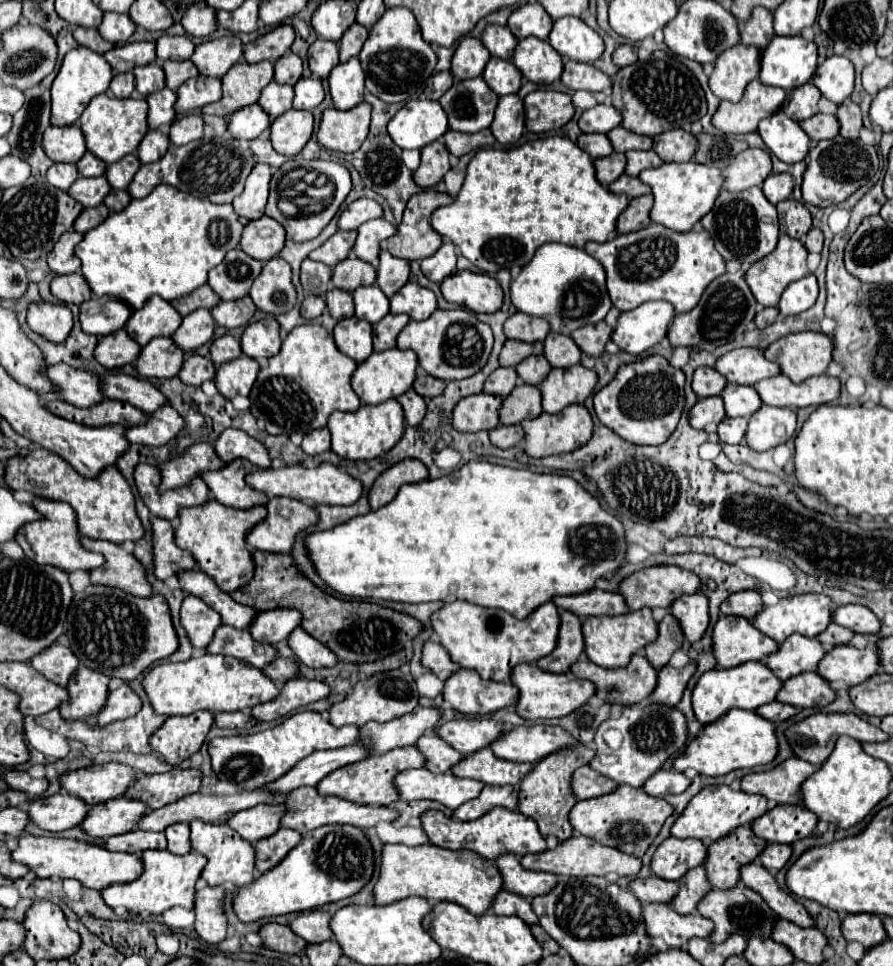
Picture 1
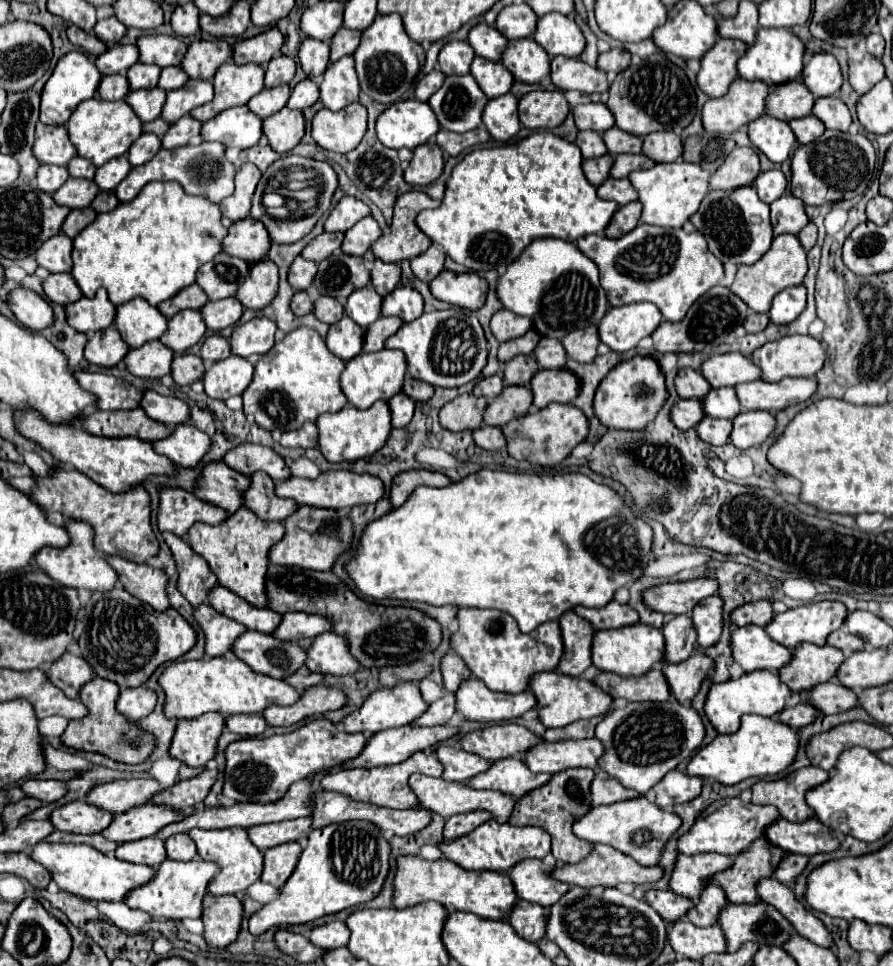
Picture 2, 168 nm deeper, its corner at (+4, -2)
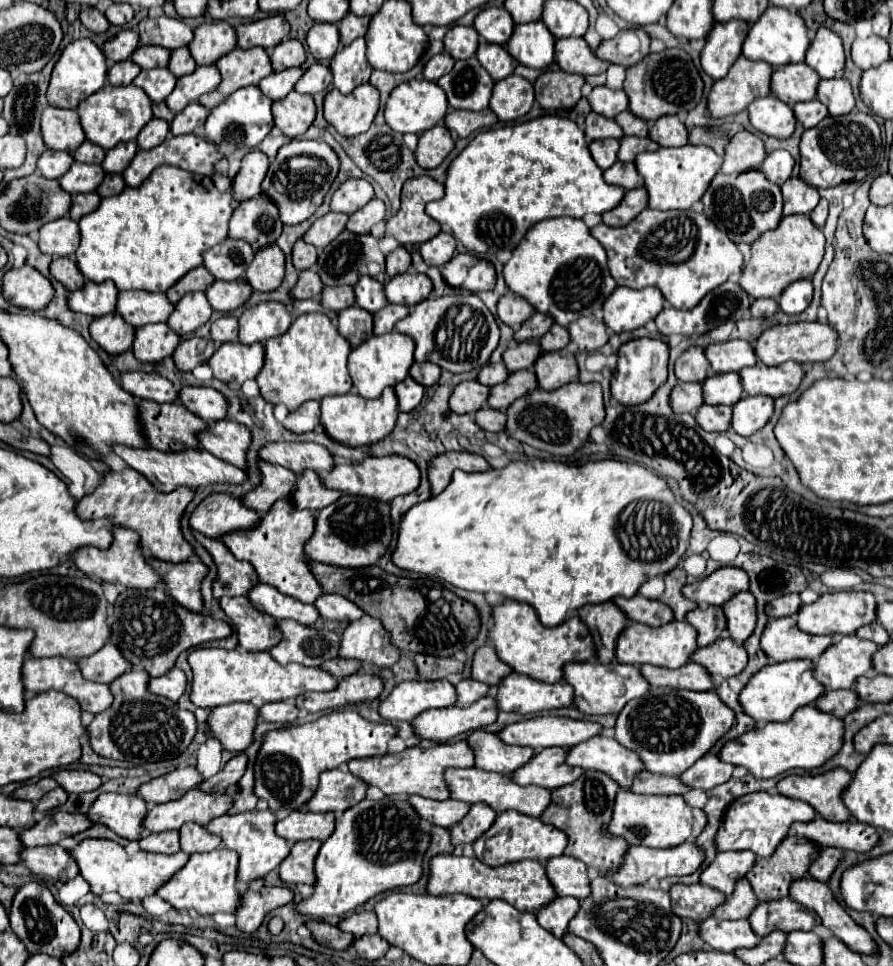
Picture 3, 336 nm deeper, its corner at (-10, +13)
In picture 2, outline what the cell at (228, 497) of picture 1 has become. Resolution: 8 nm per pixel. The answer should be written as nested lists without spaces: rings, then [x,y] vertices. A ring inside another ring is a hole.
[[[256,472],[252,476],[252,488],[248,490],[246,506],[252,508],[256,512],[256,516],[260,516],[262,520],[284,522],[300,506],[298,506],[296,500],[288,500],[288,498],[276,496],[274,488],[276,488],[276,484],[274,484],[274,480],[270,480],[268,474]]]

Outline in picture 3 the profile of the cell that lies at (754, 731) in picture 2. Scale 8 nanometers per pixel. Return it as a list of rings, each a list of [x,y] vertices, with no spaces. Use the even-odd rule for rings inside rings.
[[[806,705],[794,711],[794,717],[786,723],[766,723],[750,729],[750,733],[726,741],[720,749],[720,761],[742,765],[758,779],[770,779],[790,769],[812,771],[828,761],[842,747],[842,719],[818,711],[814,705]]]

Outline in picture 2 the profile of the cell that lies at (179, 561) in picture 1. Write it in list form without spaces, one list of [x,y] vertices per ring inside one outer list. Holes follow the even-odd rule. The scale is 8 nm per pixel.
[[[168,532],[164,534],[164,540],[170,546],[178,564],[178,590],[182,592],[182,596],[194,608],[198,608],[200,604],[208,604],[210,590],[220,584],[216,574],[208,568],[208,562],[200,554],[196,554],[186,540]]]

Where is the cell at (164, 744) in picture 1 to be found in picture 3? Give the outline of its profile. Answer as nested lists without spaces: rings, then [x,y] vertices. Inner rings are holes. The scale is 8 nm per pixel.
[[[230,703],[210,709],[210,737],[218,739],[226,751],[240,753],[252,741],[258,707],[252,703]]]

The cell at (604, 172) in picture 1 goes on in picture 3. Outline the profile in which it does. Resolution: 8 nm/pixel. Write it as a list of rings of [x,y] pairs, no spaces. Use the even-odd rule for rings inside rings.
[[[602,139],[602,141],[590,143],[590,153],[602,171],[606,171],[610,165],[616,163],[618,149],[620,149],[618,139]]]

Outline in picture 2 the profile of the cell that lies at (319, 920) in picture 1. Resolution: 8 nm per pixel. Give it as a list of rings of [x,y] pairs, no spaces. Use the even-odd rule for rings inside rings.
[[[328,922],[324,926],[316,926],[310,934],[310,942],[324,948],[324,950],[332,950],[332,948],[340,948],[346,946],[350,938],[350,930],[344,922]]]

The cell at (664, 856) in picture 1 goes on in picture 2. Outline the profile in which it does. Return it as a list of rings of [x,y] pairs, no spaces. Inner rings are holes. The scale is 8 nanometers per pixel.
[[[678,856],[670,888],[672,892],[698,902],[700,892],[712,880],[714,874],[728,870],[732,866],[732,858],[728,856]]]

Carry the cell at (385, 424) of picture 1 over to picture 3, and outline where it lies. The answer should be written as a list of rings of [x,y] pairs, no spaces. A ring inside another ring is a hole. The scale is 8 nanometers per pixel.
[[[386,387],[380,399],[364,399],[358,393],[346,393],[346,395],[334,395],[322,399],[322,425],[326,433],[348,447],[360,447],[360,445],[372,445],[384,439],[392,433],[398,417],[398,401],[392,387]]]

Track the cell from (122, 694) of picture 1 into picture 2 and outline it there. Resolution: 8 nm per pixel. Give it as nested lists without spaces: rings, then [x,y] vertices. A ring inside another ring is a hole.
[[[148,686],[124,688],[118,698],[118,710],[130,720],[140,720],[154,710],[156,702],[158,702],[158,696]]]

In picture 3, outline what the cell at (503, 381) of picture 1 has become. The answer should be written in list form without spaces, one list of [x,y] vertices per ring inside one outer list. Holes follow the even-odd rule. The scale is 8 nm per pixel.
[[[486,363],[482,367],[482,371],[478,373],[478,381],[482,385],[488,385],[488,387],[494,387],[494,385],[500,385],[508,379],[510,371],[506,369],[504,363]]]

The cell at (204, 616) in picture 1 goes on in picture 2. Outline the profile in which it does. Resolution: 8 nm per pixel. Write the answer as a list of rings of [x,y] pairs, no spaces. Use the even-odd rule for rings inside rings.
[[[206,604],[194,610],[194,618],[206,634],[206,654],[212,658],[228,654],[234,648],[236,638],[246,632],[246,626],[230,620]]]

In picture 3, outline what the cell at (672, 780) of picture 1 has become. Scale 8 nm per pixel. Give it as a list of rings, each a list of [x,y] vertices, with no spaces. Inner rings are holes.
[[[716,755],[700,757],[688,771],[680,775],[680,781],[690,789],[712,789],[730,779],[734,765],[722,763]]]

